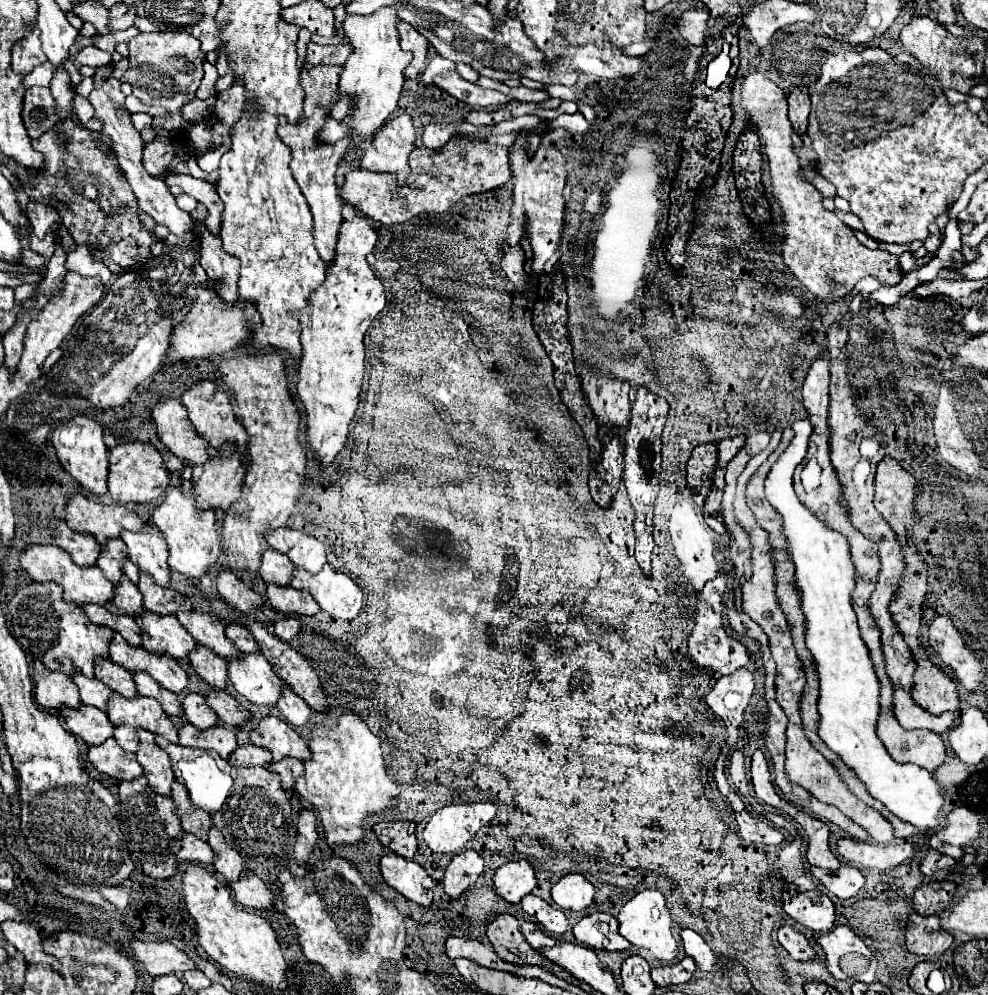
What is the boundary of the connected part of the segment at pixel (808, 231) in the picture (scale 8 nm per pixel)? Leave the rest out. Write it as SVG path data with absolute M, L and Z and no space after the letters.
M750 73L742 81L742 107L746 109L750 125L758 129L758 135L762 135L764 141L764 153L768 155L772 171L774 197L786 215L782 259L798 259L792 263L796 265L794 275L800 279L800 283L806 289L810 287L812 295L828 303L846 297L864 275L876 275L884 285L898 283L902 277L898 257L858 243L854 231L848 229L834 213L822 207L822 193L806 177L802 177L802 167L794 153L794 131L788 121L784 91L764 75Z

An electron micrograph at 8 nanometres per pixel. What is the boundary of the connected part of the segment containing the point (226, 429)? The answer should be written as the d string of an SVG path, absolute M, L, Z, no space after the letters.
M196 381L188 387L188 391L184 391L182 395L182 405L188 409L188 417L190 421L194 423L196 431L208 439L208 443L218 449L224 441L234 441L238 445L238 451L242 457L246 457L246 441L248 441L248 435L244 431L244 427L236 421L236 415L232 411L232 405L230 405L230 395L220 387L216 385L214 381Z

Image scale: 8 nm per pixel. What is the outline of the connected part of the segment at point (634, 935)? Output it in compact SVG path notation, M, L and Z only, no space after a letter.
M640 891L618 913L620 935L636 947L646 947L654 957L662 961L674 961L678 955L678 941L672 935L672 917L666 907L666 899L660 891Z

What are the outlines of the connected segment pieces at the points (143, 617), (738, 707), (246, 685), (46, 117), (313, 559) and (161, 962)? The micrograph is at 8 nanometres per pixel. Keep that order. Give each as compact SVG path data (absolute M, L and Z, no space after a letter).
M140 611L140 615L136 615L136 623L142 629L142 647L148 651L156 651L156 653L166 653L174 659L184 659L188 657L188 653L196 647L196 641L192 639L192 635L188 635L188 631L184 631L184 627L180 627L180 621L172 615L152 615L152 611Z
M742 667L730 675L722 675L706 701L710 707L718 707L720 705L718 701L724 701L726 697L726 701L730 699L730 705L734 703L734 707L730 709L734 709L736 713L744 713L752 693L754 693L754 677L746 667Z
M240 651L240 657L230 659L228 679L234 689L254 705L276 705L284 681L272 671L268 659L260 651L248 655Z
M30 87L24 95L24 125L30 137L40 137L56 123L56 101L50 87Z
M280 527L268 531L266 539L270 547L286 553L294 565L304 567L310 573L318 573L326 563L326 545L312 535L290 527Z
M130 939L130 949L132 949L134 959L142 963L144 969L152 977L168 975L168 973L184 973L196 967L184 951L170 945L168 941L150 943L150 941L140 941L140 939Z

